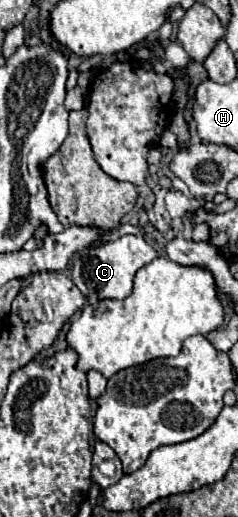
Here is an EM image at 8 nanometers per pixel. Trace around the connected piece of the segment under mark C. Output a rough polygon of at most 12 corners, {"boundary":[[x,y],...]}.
{"boundary":[[142,235],[80,253],[72,281],[88,299],[126,299],[156,257]]}

